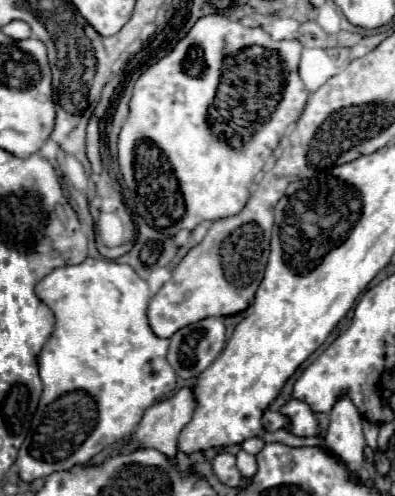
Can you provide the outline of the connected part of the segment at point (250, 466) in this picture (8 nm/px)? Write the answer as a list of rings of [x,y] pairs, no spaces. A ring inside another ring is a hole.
[[[241,450],[237,454],[237,468],[241,470],[241,474],[245,478],[253,478],[255,472],[257,472],[257,460],[255,460],[255,456],[249,454],[249,452],[245,452],[245,450]]]

